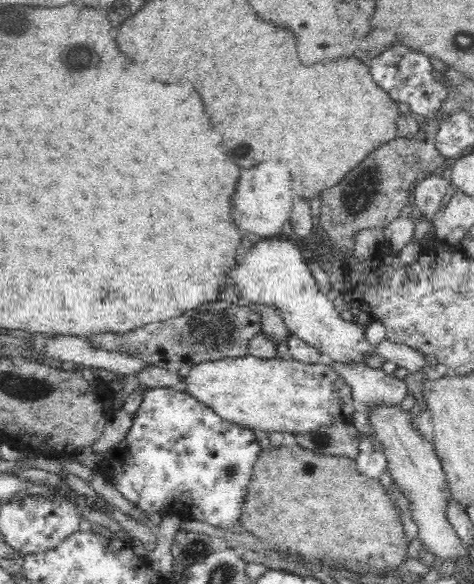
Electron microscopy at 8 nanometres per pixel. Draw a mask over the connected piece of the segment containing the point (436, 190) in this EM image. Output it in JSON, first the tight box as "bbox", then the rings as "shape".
{"bbox":[413,171,450,221],"shape":[[[441,171],[428,174],[423,181],[417,183],[414,189],[413,207],[417,207],[425,219],[432,221],[434,215],[440,210],[449,183],[450,179]]]}

